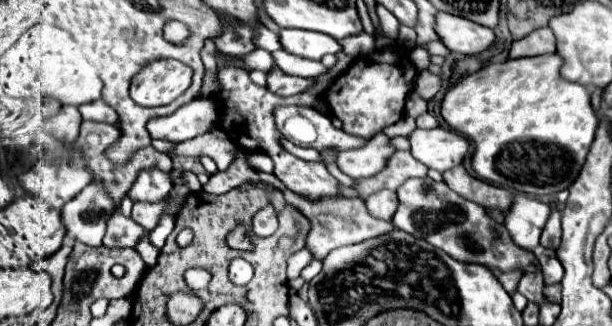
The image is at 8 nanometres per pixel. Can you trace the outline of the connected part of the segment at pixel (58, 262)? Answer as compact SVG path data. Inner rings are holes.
M63 244L53 256L43 258L43 260L37 260L37 262L33 264L33 268L45 270L45 272L53 278L53 294L55 294L55 302L53 302L51 308L57 308L57 306L61 304L61 296L63 296L63 270L65 270L65 264L67 264L67 258L69 258L71 248L73 248L73 246Z

